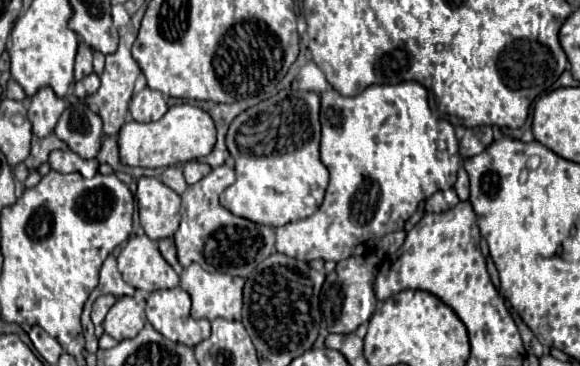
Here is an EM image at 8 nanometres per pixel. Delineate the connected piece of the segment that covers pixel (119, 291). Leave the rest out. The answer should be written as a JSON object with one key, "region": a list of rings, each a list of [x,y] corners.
{"region":[[[109,255],[103,261],[101,273],[99,273],[99,285],[95,289],[95,295],[115,295],[115,297],[123,297],[123,295],[133,295],[135,289],[131,285],[127,285],[121,277],[121,273],[117,271],[117,259],[113,255]]]}

